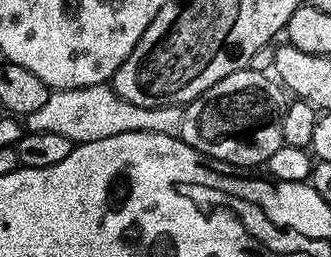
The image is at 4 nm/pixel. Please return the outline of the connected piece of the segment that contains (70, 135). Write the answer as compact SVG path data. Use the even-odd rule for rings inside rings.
M106 84L52 91L43 108L28 114L27 126L30 131L59 132L59 136L67 136L67 140L74 144L107 140L107 136L119 136L123 132L155 132L177 136L183 128L183 110L180 106L143 108L139 104L131 104L113 91L112 85Z

